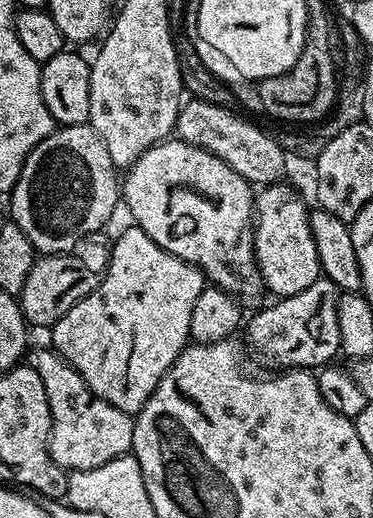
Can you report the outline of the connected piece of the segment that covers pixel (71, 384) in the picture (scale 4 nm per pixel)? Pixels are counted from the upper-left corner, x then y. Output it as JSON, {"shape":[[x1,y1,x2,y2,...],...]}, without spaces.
{"shape":[[53,347,38,348,29,353,29,367,40,374,44,382,44,394,48,394,48,406,52,414,50,453,54,461,67,473,80,470,96,470,104,462,127,455,134,446,135,417,124,410,116,410,104,398,92,394,90,387,68,361]]}

